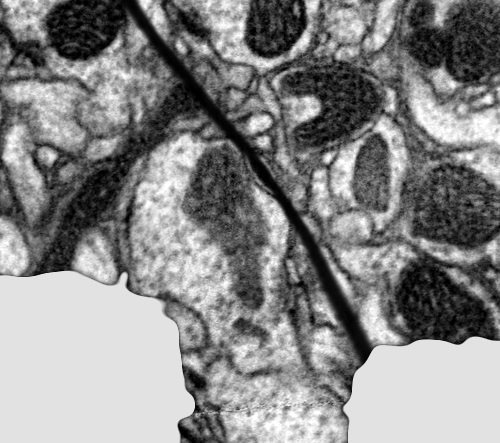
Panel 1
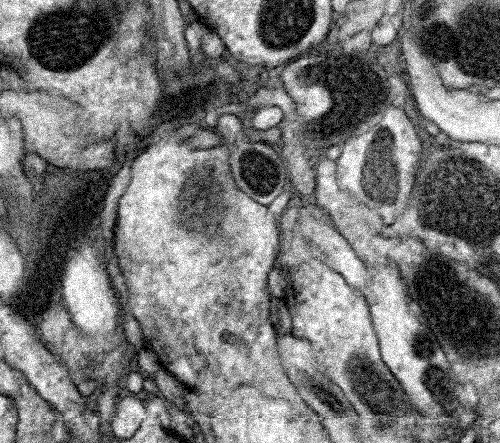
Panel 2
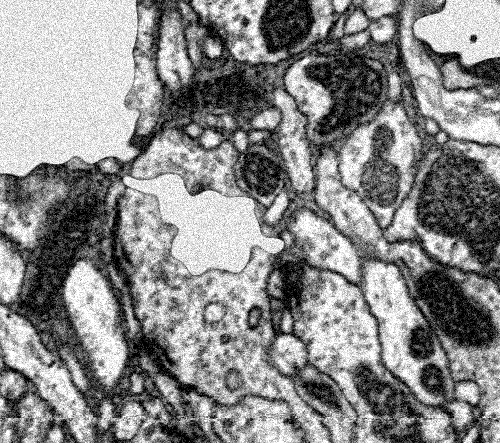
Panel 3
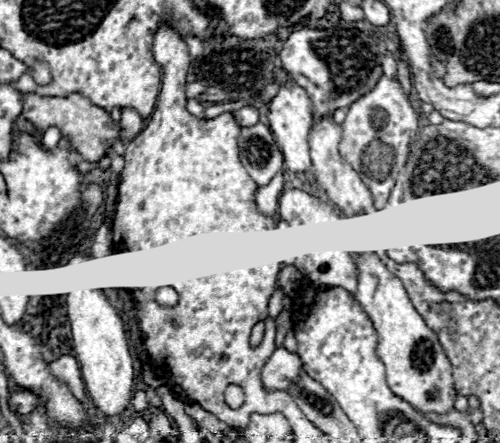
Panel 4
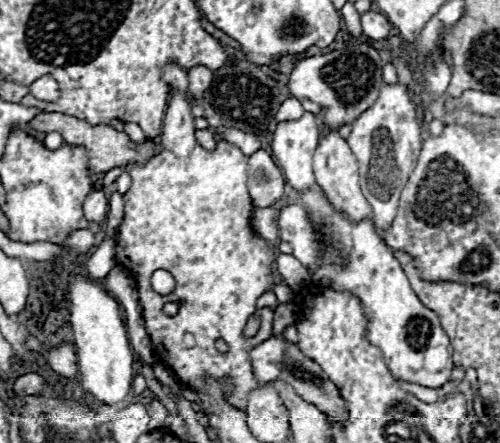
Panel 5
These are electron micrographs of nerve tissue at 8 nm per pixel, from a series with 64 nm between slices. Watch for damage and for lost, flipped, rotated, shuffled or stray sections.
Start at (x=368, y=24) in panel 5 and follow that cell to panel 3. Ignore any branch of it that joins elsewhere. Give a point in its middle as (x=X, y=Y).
(x=382, y=30)

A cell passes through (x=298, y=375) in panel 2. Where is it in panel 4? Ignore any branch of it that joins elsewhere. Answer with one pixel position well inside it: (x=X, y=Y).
(x=283, y=369)

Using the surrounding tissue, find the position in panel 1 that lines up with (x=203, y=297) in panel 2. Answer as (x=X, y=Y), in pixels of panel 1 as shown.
(x=217, y=287)

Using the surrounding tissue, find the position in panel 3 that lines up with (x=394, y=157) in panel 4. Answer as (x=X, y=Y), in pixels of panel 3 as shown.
(x=398, y=178)

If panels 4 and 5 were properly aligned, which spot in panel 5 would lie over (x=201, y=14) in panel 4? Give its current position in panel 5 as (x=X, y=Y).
(x=205, y=38)

